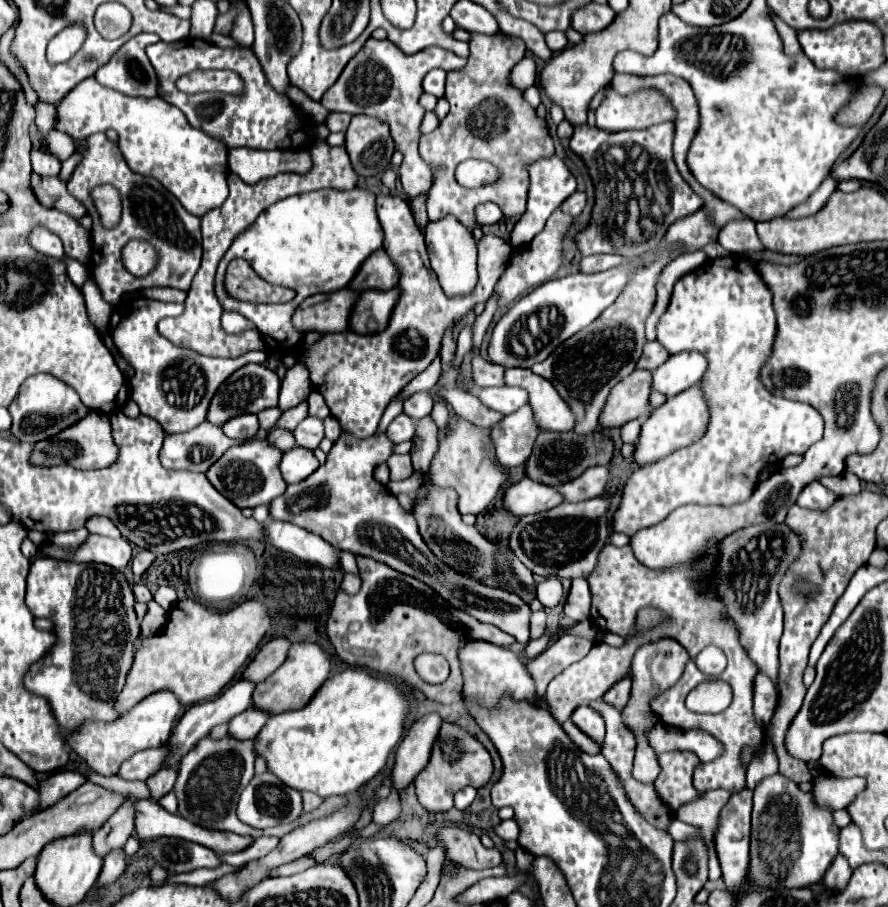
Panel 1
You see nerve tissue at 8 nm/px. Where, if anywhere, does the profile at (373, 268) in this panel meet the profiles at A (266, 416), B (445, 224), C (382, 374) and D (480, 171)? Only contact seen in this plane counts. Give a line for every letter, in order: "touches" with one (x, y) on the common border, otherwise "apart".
A: apart
B: apart
C: touches (395, 264)
D: apart

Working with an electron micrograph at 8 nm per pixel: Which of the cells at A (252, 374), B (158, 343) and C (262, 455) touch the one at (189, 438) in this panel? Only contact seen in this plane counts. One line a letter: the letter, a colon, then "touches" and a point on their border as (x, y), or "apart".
A: touches (211, 423)
B: touches (186, 430)
C: touches (221, 456)

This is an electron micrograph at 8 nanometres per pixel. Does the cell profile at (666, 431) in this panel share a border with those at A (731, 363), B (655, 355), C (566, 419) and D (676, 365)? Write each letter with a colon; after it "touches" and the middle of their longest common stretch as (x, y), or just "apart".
A: touches (692, 442)
B: apart
C: apart
D: touches (684, 390)

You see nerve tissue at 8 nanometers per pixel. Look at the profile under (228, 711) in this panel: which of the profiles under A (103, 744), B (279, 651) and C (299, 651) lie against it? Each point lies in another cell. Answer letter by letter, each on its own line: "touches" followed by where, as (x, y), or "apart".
A: touches (175, 723)
B: touches (248, 679)
C: touches (254, 694)

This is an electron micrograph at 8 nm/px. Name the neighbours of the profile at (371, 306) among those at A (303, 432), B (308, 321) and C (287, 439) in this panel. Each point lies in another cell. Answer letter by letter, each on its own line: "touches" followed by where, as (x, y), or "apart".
A: apart
B: touches (351, 311)
C: apart

